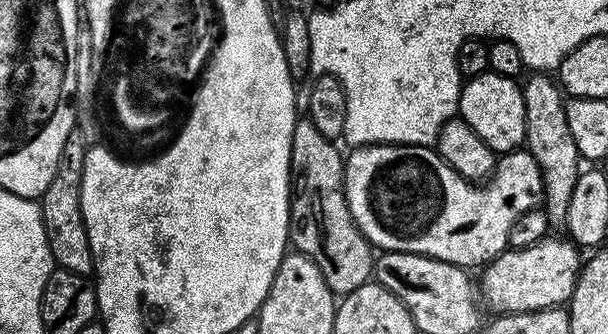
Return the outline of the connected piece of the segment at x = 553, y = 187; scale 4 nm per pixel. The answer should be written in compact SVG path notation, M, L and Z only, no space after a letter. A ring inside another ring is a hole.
M532 72L527 75L528 83L523 83L525 100L525 136L523 145L538 160L542 168L544 181L544 201L542 209L549 219L562 220L570 212L570 195L582 171L582 159L578 144L574 144L574 135L570 132L570 123L566 120L564 107L566 95L555 77L544 72Z

